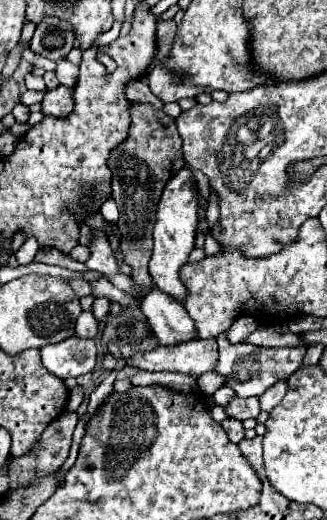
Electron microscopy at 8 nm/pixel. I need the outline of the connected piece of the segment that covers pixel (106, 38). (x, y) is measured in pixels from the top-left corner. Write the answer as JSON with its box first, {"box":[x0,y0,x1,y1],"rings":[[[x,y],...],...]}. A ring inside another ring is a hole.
{"box":[95,22,121,46],"rings":[[[115,22],[111,30],[107,30],[107,32],[103,32],[103,34],[99,34],[99,36],[97,36],[95,44],[97,44],[97,46],[103,46],[103,44],[111,44],[111,42],[113,42],[113,40],[119,36],[119,28],[121,28],[121,22]]]}

